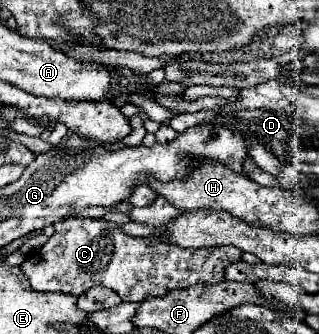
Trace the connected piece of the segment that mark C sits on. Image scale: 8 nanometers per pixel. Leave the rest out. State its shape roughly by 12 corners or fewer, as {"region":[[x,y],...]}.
{"region":[[59,222],[33,290],[125,302],[223,282],[231,246],[181,248],[115,222]]}

